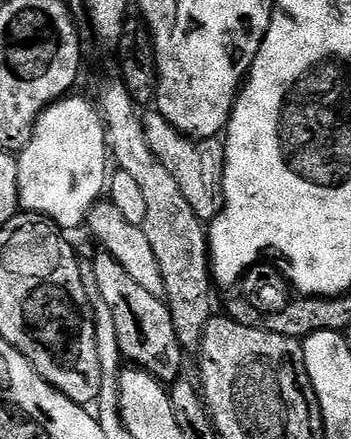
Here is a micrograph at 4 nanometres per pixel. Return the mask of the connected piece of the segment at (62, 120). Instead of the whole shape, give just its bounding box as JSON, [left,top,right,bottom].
[18,97,110,229]

